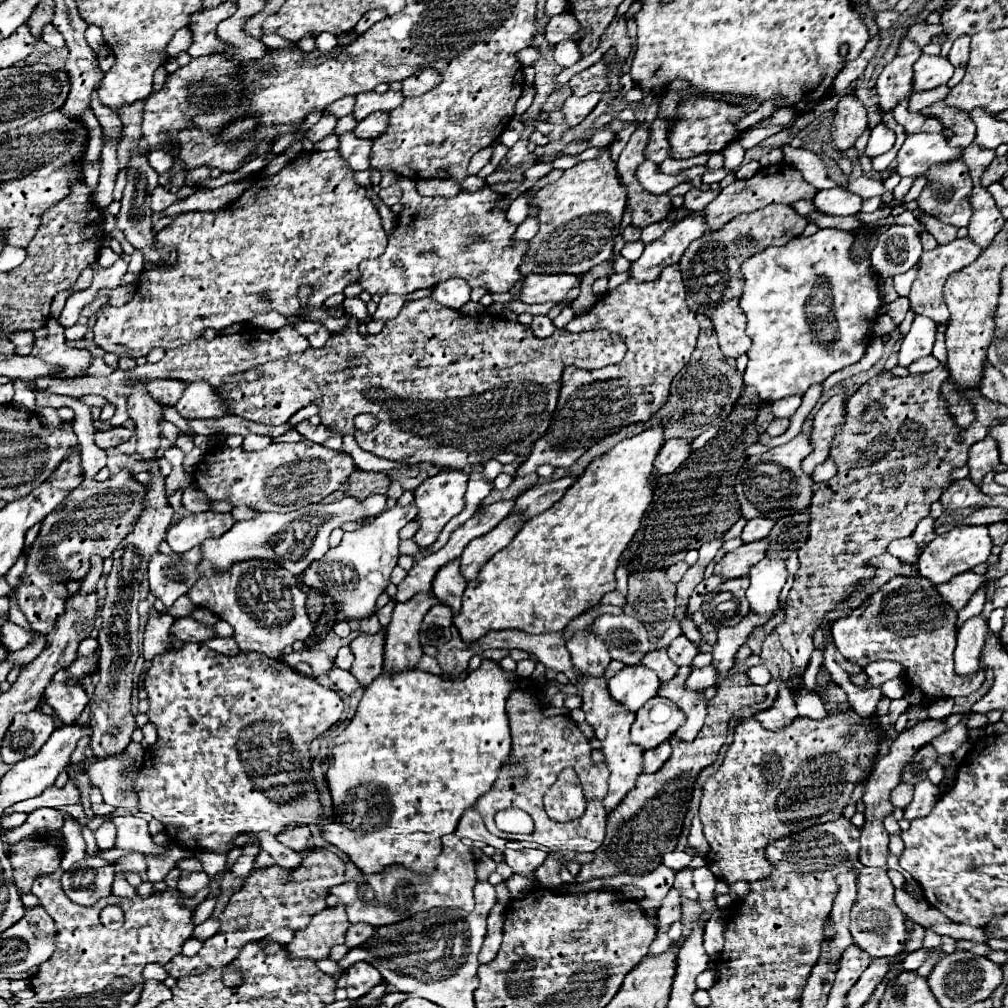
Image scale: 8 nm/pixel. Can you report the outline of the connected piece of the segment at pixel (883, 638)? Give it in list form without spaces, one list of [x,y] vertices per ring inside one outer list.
[[[893,577],[883,589],[865,599],[849,617],[833,623],[831,633],[837,651],[861,669],[879,659],[901,663],[909,689],[919,689],[925,701],[935,703],[945,697],[967,697],[985,681],[987,665],[983,661],[979,663],[979,671],[971,677],[961,677],[955,673],[955,623],[957,611],[937,593],[929,579]]]

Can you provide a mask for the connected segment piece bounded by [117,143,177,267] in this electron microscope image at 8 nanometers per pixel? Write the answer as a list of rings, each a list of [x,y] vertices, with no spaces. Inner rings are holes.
[[[139,143],[133,145],[133,155],[131,155],[131,169],[129,169],[129,175],[127,175],[127,187],[123,191],[123,199],[121,199],[121,211],[117,215],[117,227],[125,233],[125,239],[135,247],[135,249],[141,249],[145,259],[153,265],[163,265],[167,263],[167,267],[173,267],[177,263],[177,251],[175,247],[163,247],[163,249],[157,249],[153,247],[155,245],[155,233],[151,231],[153,229],[153,223],[151,223],[151,193],[153,189],[157,187],[157,171],[149,165],[147,157],[145,155],[139,155],[139,149],[137,149]]]

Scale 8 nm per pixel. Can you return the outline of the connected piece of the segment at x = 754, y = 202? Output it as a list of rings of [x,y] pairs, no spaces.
[[[773,165],[773,167],[763,167],[757,175],[753,175],[751,179],[745,181],[735,181],[729,187],[725,187],[711,203],[709,207],[705,207],[705,219],[711,227],[711,231],[721,229],[727,221],[731,221],[735,215],[741,213],[751,213],[757,209],[763,209],[771,203],[785,203],[785,205],[793,205],[799,199],[811,199],[817,193],[817,189],[813,185],[809,185],[801,171],[795,169],[793,165]]]

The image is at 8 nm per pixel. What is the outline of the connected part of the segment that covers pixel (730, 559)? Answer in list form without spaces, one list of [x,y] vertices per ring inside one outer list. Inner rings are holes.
[[[767,539],[753,541],[747,545],[741,545],[739,549],[727,553],[717,565],[715,575],[719,575],[723,581],[743,577],[749,573],[749,569],[759,563],[767,555]]]

